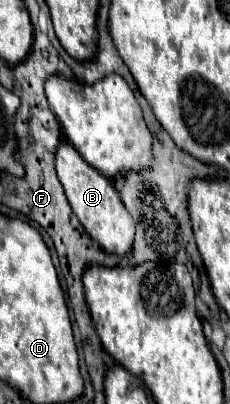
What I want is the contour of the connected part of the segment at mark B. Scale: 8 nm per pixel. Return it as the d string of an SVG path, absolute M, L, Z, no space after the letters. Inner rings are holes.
M62 142L56 150L56 172L66 190L66 198L74 214L78 216L80 224L90 234L90 238L96 240L110 254L118 254L118 256L128 254L134 242L134 222L128 210L124 208L120 194L114 188L114 182L102 176L92 166L88 166L88 162L78 154L78 150L68 142Z

